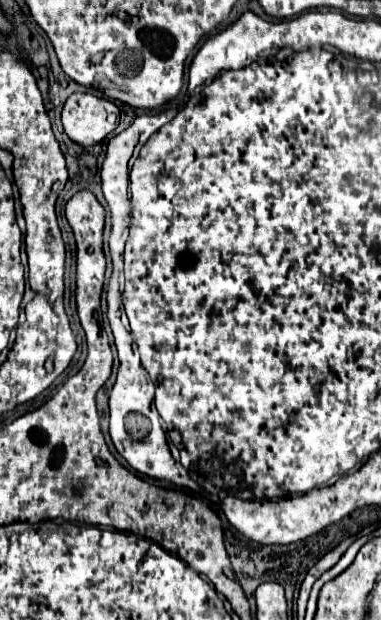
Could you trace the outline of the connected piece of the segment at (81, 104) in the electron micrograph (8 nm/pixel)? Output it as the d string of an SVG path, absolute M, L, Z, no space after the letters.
M88 92L72 94L62 108L64 132L84 148L102 142L118 126L118 118L116 104Z

